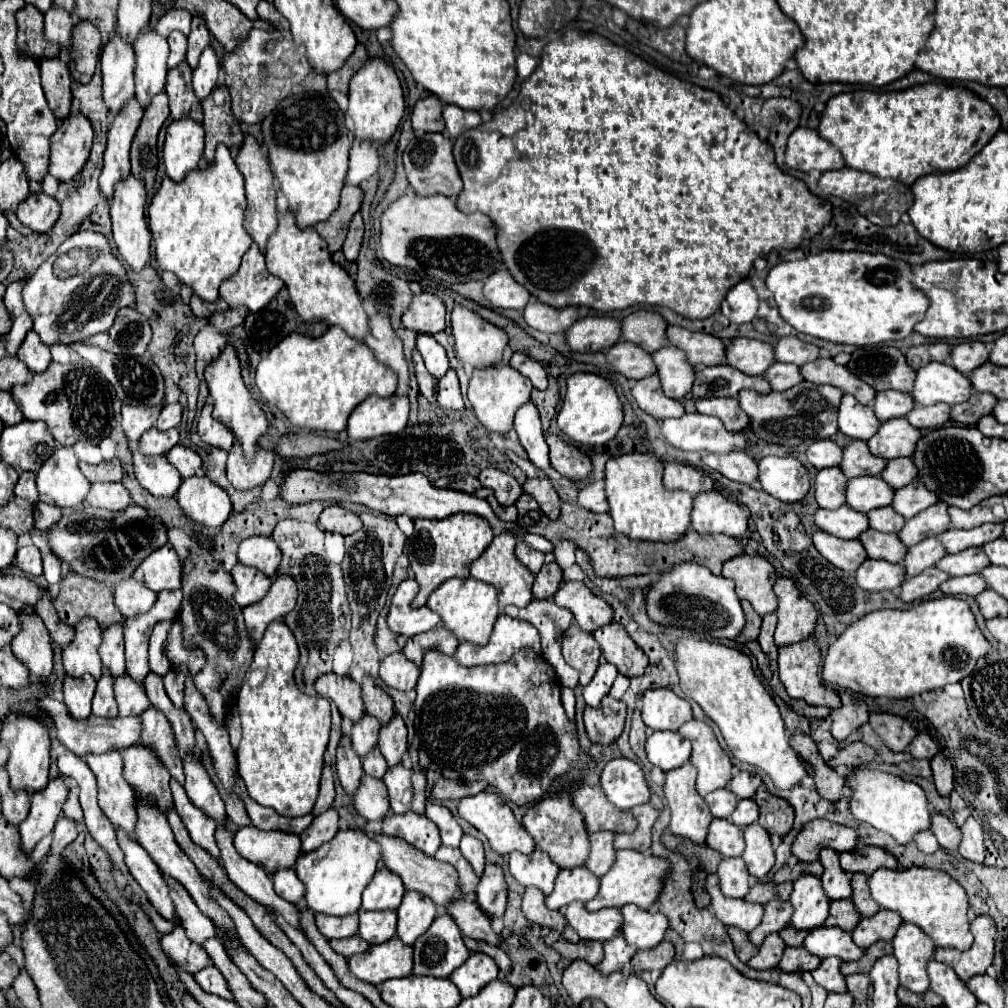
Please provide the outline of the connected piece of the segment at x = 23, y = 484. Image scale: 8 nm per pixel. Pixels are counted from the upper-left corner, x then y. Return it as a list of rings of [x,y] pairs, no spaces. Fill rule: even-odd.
[[[24,472],[24,474],[20,474],[20,480],[18,480],[16,488],[14,488],[14,494],[16,494],[18,498],[28,500],[30,504],[38,504],[38,490],[36,490],[34,476],[36,476],[34,472]]]

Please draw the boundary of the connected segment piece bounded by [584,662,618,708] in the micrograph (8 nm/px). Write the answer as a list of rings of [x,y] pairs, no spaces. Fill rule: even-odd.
[[[602,662],[598,666],[592,682],[588,686],[584,686],[584,700],[586,700],[586,704],[592,706],[592,708],[598,708],[600,700],[610,692],[612,682],[614,682],[616,676],[618,676],[616,666],[608,664],[608,662]]]

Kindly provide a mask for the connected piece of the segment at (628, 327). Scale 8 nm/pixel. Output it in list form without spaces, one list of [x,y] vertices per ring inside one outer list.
[[[638,310],[622,320],[622,340],[644,348],[648,354],[664,348],[666,322],[648,310]]]

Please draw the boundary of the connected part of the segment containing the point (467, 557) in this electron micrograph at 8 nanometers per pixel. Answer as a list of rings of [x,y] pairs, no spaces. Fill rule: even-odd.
[[[454,514],[444,520],[416,520],[406,550],[414,578],[420,584],[420,592],[414,598],[412,608],[424,606],[430,592],[448,578],[468,578],[470,564],[490,546],[492,538],[492,528],[484,518],[476,514]]]

